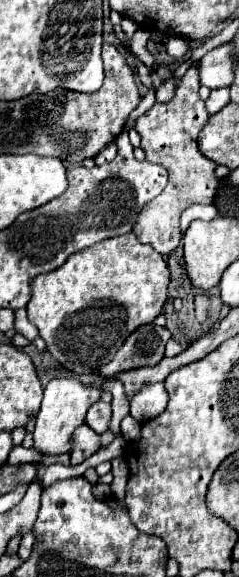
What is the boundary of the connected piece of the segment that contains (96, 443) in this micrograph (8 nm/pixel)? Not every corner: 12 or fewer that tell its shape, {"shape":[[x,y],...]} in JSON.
{"shape":[[87,425],[75,431],[71,465],[101,449],[99,435]]}

